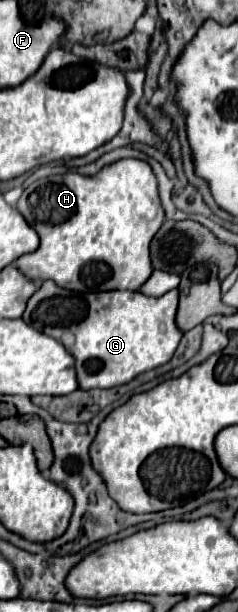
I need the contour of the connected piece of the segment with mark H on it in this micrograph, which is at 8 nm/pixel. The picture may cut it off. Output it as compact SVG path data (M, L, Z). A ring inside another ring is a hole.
M121 159L113 165L103 167L93 177L65 173L37 179L23 191L17 209L41 237L41 245L37 251L17 259L19 269L29 279L35 281L53 279L59 287L71 291L113 291L113 289L139 291L153 273L149 245L151 239L161 229L161 225L165 223L165 211L157 191L157 177L151 165L145 161Z

